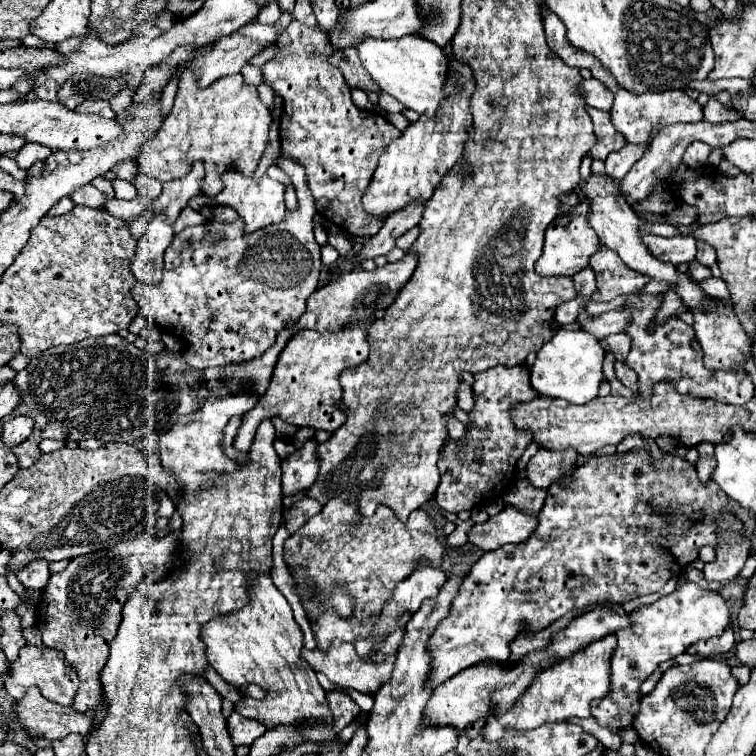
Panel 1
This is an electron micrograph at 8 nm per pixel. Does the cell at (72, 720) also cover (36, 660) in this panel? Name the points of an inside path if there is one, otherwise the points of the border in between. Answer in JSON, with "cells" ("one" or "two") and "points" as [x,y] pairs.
{"cells":"two","points":[[18,700],[22,699],[27,694],[27,691],[36,687],[47,699],[59,705],[72,706]]}

